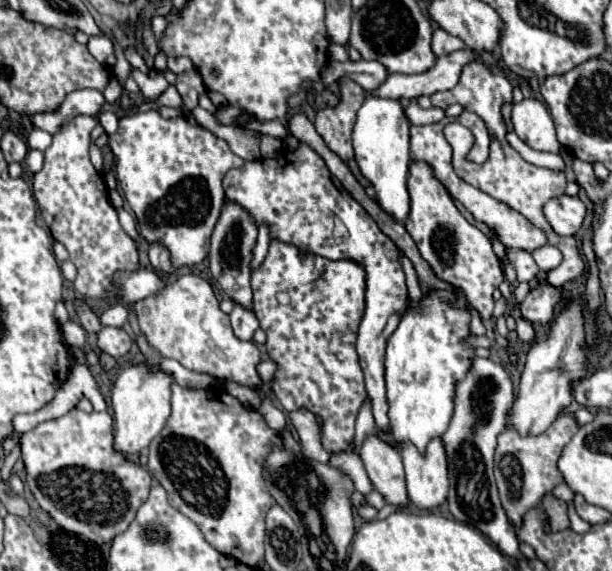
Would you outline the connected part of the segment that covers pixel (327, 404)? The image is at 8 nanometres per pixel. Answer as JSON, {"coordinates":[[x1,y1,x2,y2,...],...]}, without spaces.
{"coordinates":[[271,241,265,261,251,275,251,287,253,311,261,329,267,333,267,353,271,361,277,363,271,387,273,395,287,411,307,409,323,419,321,443,327,453,345,451,349,443,353,443,355,417,367,397,363,371,355,351,357,325,361,323,365,311,365,271,355,261,331,261,317,255,301,259,293,245]]}

